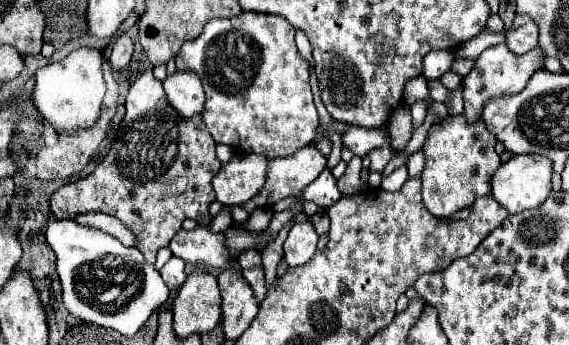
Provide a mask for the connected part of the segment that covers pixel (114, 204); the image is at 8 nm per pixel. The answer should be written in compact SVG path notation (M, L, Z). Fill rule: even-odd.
M145 70L131 84L125 108L127 108L127 114L117 132L117 140L113 142L113 148L103 158L103 162L87 178L61 186L51 196L49 204L55 218L59 220L63 220L67 214L69 214L67 218L73 218L75 214L81 214L81 212L103 212L119 218L137 236L137 248L141 250L145 260L149 264L155 264L157 250L161 246L169 246L169 240L179 232L181 222L185 218L193 218L201 226L207 226L213 220L209 214L209 202L215 200L211 180L219 172L221 162L215 156L215 142L207 134L205 122L201 122L201 116L183 120L167 102L163 86L153 76L151 70Z

